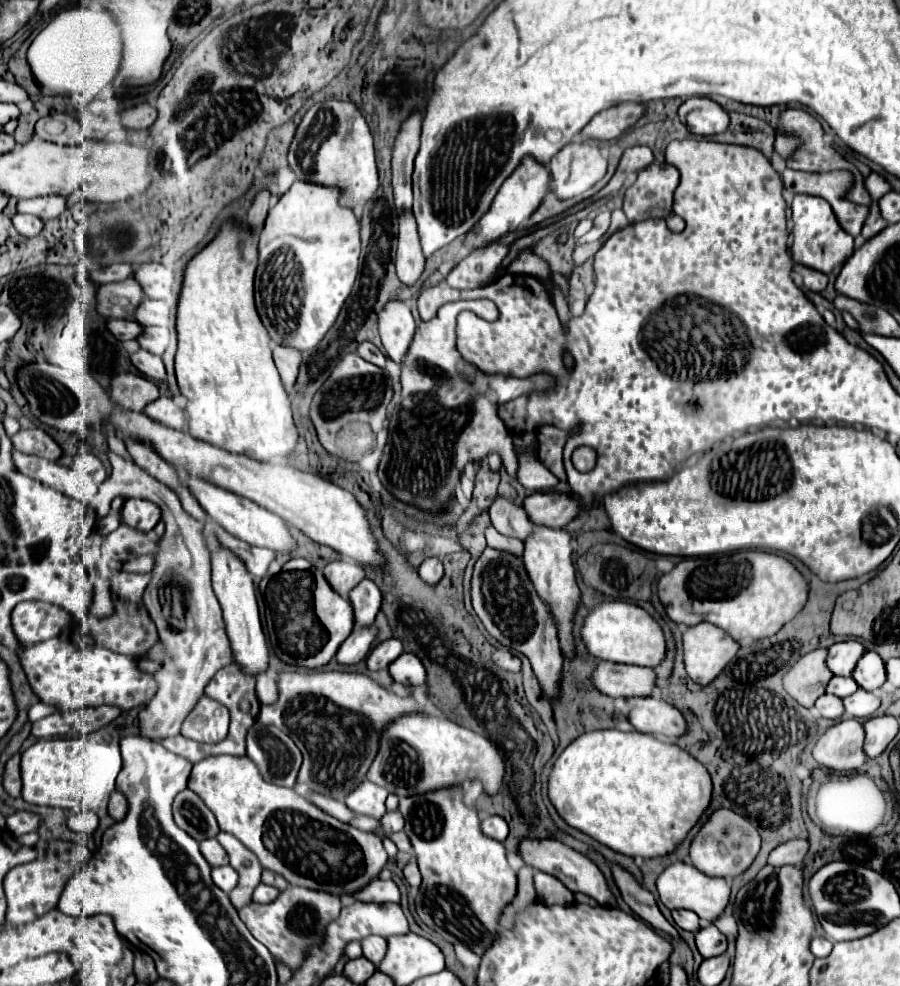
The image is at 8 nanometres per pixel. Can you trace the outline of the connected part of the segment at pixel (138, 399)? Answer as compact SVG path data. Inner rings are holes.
M124 372L124 374L112 376L110 396L116 404L120 404L120 408L142 412L146 404L150 404L160 396L160 390L156 382L146 380L144 376L138 376L132 372Z

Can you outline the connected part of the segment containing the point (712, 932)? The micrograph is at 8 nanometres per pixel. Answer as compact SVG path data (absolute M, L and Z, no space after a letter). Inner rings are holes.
M710 924L696 932L696 946L704 958L712 958L712 956L720 956L726 952L728 940L714 924Z

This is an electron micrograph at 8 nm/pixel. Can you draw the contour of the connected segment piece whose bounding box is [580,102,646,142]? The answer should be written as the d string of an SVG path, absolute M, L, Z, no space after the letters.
M618 104L600 114L596 114L588 128L580 132L580 140L596 142L596 140L612 140L618 138L622 132L632 128L642 116L646 106L644 104Z

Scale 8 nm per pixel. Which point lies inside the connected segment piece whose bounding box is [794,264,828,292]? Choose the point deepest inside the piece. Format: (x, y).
(815, 280)

